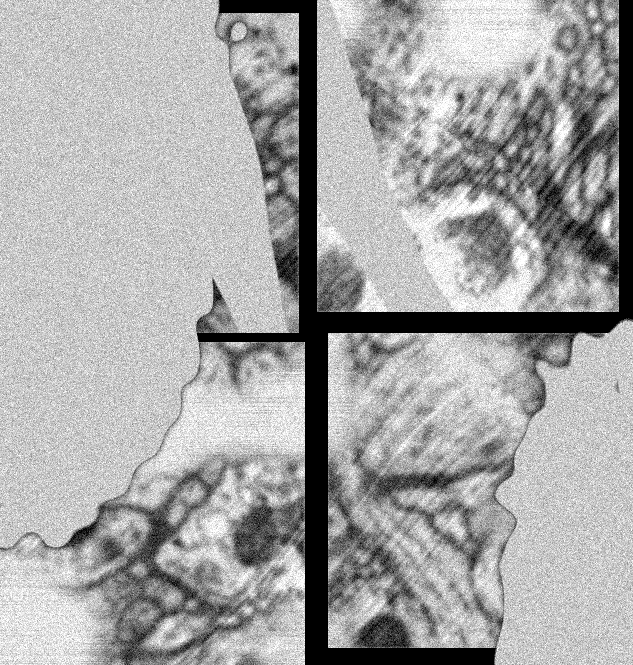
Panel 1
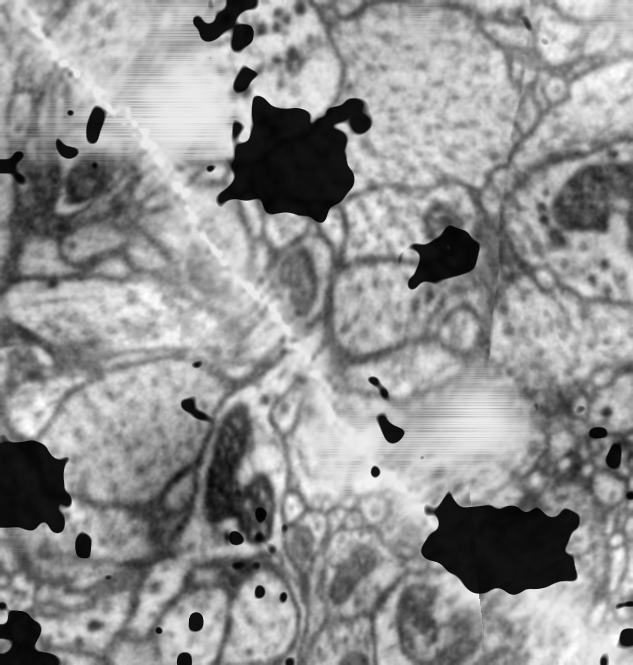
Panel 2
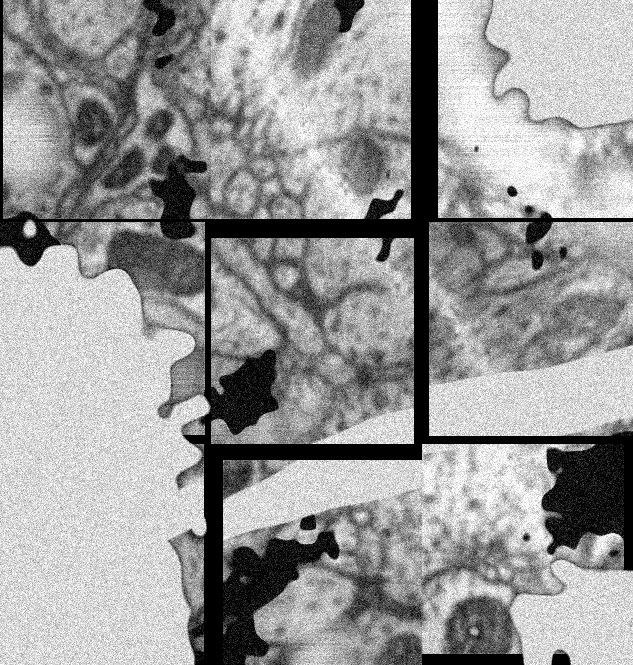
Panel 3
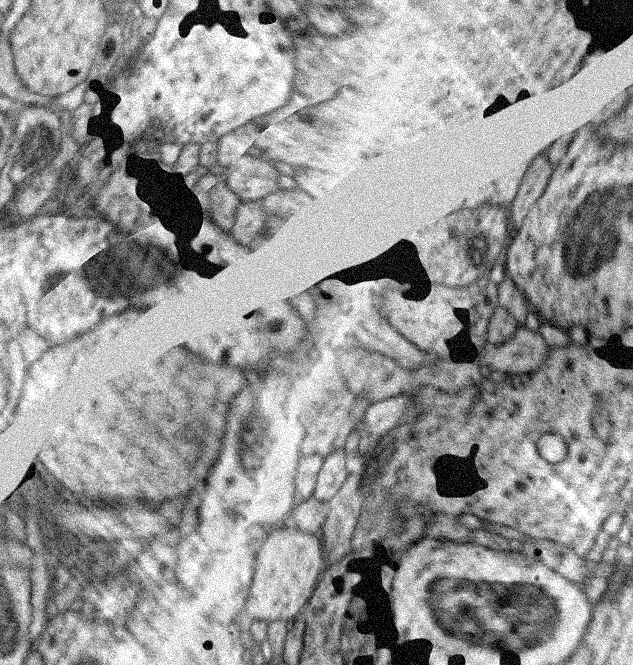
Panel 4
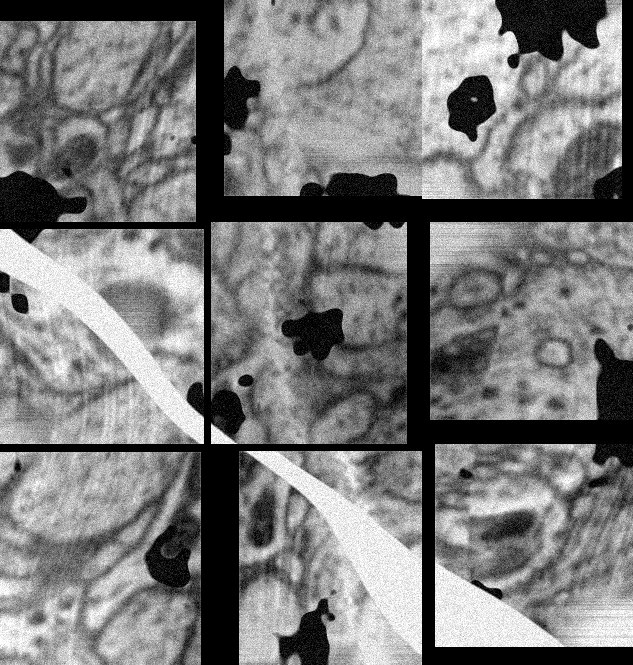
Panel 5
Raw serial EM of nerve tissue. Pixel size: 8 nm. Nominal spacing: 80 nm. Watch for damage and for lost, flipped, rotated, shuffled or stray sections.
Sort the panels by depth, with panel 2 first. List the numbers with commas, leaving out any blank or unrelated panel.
2, 5, 4, 1, 3

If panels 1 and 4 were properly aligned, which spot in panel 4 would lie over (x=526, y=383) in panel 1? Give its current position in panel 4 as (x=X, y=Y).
(x=224, y=418)

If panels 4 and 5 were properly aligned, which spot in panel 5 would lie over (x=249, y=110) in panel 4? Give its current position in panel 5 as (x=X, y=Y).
(x=330, y=59)

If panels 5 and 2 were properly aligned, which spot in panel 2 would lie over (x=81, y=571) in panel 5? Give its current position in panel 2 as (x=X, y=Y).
(x=132, y=546)

